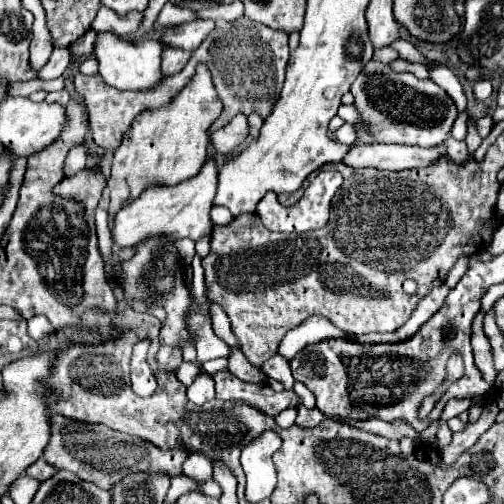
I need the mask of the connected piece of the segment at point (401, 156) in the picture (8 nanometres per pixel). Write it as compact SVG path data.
M354 144L350 146L346 158L342 160L350 168L376 168L376 170L390 170L400 172L408 168L426 168L434 160L444 154L444 148L420 148L420 146L406 146L406 144Z

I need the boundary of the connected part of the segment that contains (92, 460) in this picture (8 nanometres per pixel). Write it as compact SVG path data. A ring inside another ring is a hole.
M50 414L50 442L44 450L44 460L58 468L68 470L80 476L86 482L92 482L104 490L110 490L114 482L120 482L126 474L134 472L158 472L164 470L170 476L182 472L184 460L190 456L186 450L158 450L158 446L150 442L142 442L136 436L120 434L102 424L86 424L64 418L60 414Z

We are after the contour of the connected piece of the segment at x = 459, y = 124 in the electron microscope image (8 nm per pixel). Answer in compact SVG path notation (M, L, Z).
M462 112L456 118L456 122L454 122L452 130L450 130L450 136L456 138L456 140L464 140L464 136L466 136L466 124L468 124L468 112Z

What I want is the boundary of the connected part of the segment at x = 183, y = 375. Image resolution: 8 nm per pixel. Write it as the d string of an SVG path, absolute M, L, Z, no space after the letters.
M184 362L184 364L180 366L180 370L176 372L176 378L178 378L184 386L190 386L190 384L194 382L196 374L198 374L198 366L196 366L196 364L188 364L188 362Z

